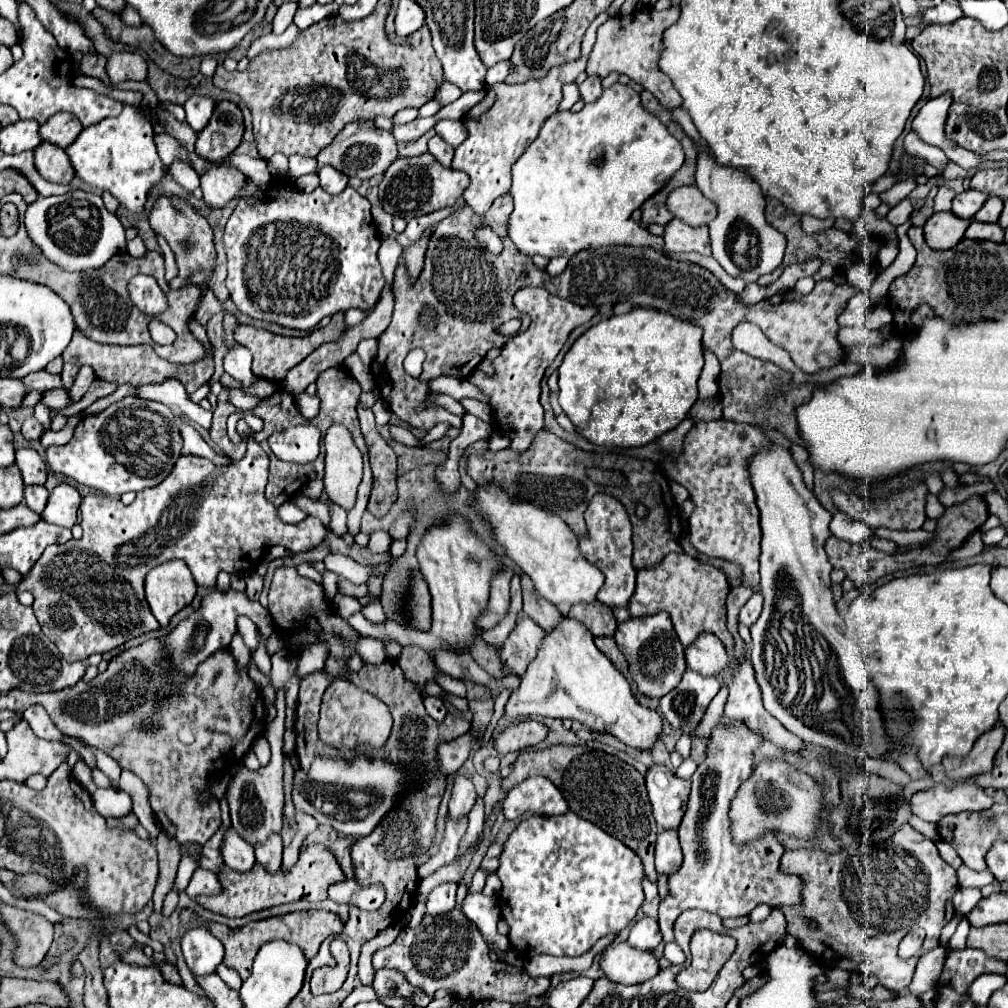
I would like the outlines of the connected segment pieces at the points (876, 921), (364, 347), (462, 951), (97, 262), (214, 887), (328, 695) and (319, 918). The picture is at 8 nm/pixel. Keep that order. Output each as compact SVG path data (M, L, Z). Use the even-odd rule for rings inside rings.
M902 825L888 841L880 841L876 845L844 847L834 855L820 849L786 851L780 861L780 871L798 875L802 879L802 903L794 907L778 907L786 917L788 935L796 937L800 947L824 969L834 963L846 971L862 971L864 975L878 977L878 983L890 991L900 991L910 985L918 961L918 957L906 961L898 957L898 943L904 937L906 927L910 923L922 925L926 931L922 951L930 951L938 945L942 927L954 917L952 897L958 891L956 871L938 855L934 841L920 835L910 825ZM808 921L818 921L818 931L806 931Z
M364 339L364 341L358 343L356 353L360 355L360 359L362 359L364 365L370 365L372 359L376 357L376 349L378 349L378 347L376 347L376 339Z
M452 909L444 915L424 915L418 929L402 929L398 939L374 953L374 969L396 969L404 973L410 985L422 989L426 995L434 995L438 989L452 989L460 1001L508 1001L524 1003L530 997L544 995L550 987L548 977L528 977L522 967L492 961L488 957L488 945L482 933L464 917L460 909Z
M72 191L60 197L38 197L38 201L28 205L24 221L28 237L34 245L38 245L44 257L70 273L100 269L100 265L104 265L110 257L126 251L124 227L120 219L106 211L102 197L96 193Z
M196 869L192 875L190 885L186 887L186 895L198 897L198 895L218 895L222 891L218 877L206 869Z
M336 679L324 693L322 697L322 707L320 707L320 739L340 751L344 749L354 749L358 745L374 747L380 749L392 727L392 715L384 703L380 703L376 697L368 695L362 689L356 689L352 683Z
M294 911L282 917L272 917L272 919L264 919L264 921L252 921L240 929L228 929L226 925L220 923L210 923L208 929L222 941L224 945L224 965L230 969L236 969L240 973L242 979L246 979L252 971L252 961L258 953L258 949L274 939L284 939L290 943L296 943L302 947L304 955L308 957L308 961L318 953L320 943L334 933L342 933L342 921L338 919L338 915L328 913L328 911Z

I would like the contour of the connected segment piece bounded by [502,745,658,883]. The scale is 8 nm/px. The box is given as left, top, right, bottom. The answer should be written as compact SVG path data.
M552 745L542 751L520 753L510 775L502 781L502 789L510 791L514 785L532 775L542 775L550 779L568 801L570 811L592 821L608 835L634 849L634 853L642 859L646 877L656 883L658 873L654 869L654 845L658 825L652 817L652 805L648 801L644 775L640 775L632 765L602 751L588 751L580 745Z

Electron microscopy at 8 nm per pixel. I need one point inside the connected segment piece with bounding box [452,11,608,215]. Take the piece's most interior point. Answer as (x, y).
(508, 120)

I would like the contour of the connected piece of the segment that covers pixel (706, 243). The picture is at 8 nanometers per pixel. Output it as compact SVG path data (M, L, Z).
M674 219L668 223L666 233L664 233L664 249L668 251L696 251L702 255L712 255L710 253L710 239L708 239L708 227L690 227L680 219Z

